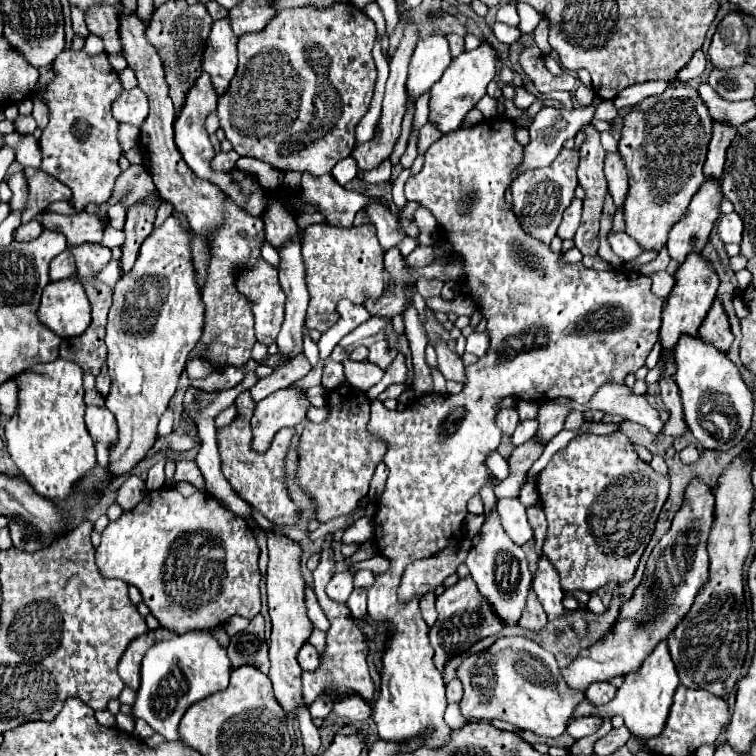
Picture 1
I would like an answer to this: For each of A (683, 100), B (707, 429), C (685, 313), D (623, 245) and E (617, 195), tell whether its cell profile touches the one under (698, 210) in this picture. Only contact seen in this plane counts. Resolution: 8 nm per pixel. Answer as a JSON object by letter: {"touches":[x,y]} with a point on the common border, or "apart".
{"A":{"touches":[685,210]},"B":"apart","C":{"touches":[690,253]},"D":"apart","E":"apart"}

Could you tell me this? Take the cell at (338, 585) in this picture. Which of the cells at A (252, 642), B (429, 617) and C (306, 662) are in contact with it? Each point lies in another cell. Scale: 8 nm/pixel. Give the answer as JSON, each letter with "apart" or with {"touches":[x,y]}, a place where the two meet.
{"A":"apart","B":"apart","C":"apart"}

